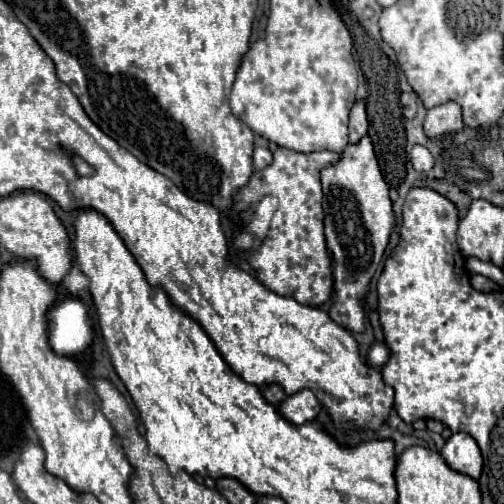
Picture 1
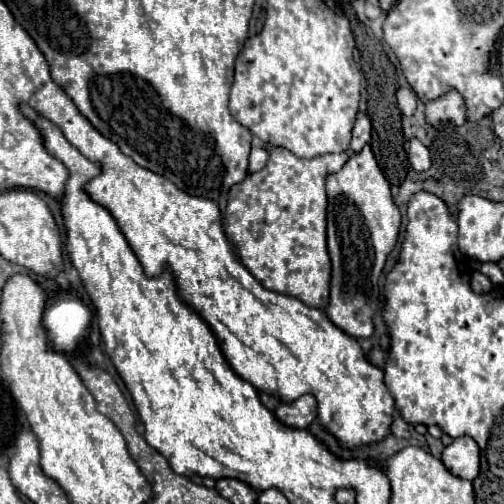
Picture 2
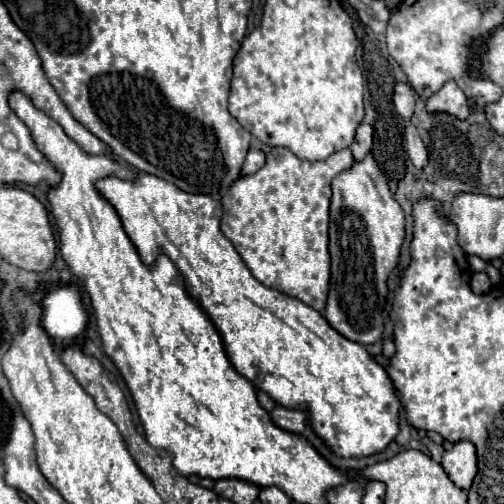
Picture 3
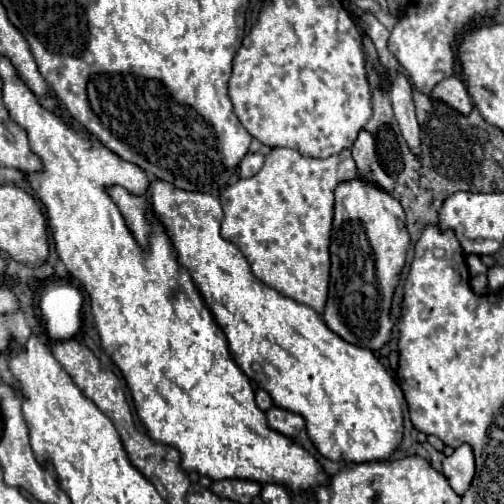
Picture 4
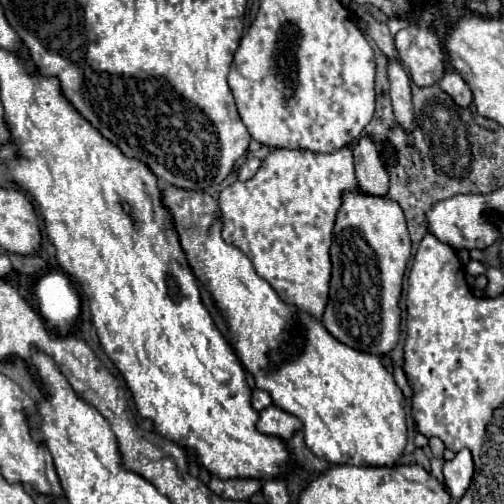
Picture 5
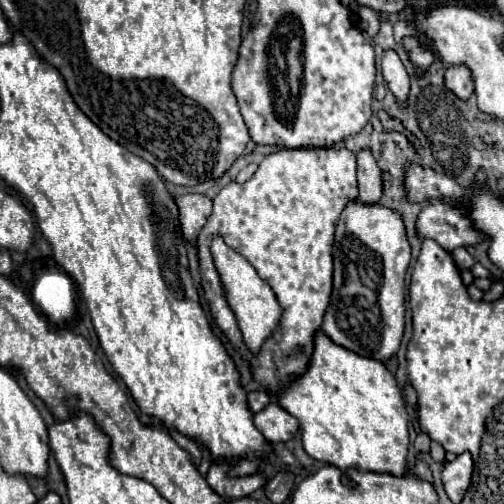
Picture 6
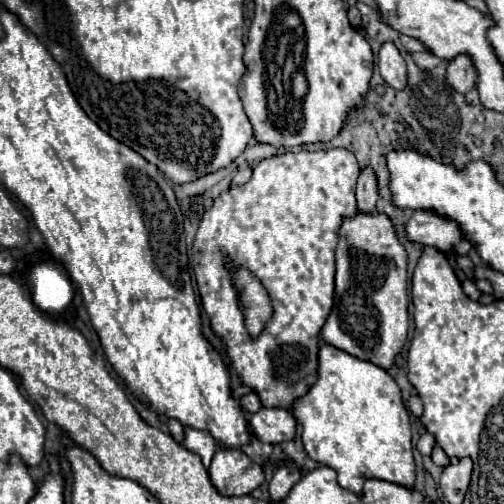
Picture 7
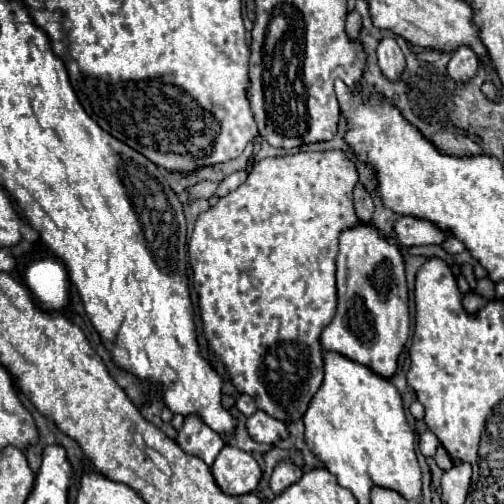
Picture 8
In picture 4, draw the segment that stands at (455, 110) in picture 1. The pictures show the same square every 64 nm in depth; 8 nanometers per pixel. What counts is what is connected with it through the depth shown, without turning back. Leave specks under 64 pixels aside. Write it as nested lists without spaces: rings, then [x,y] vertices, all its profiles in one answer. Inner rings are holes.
[[[448,76],[440,80],[434,86],[432,96],[440,96],[440,100],[444,100],[446,104],[452,104],[452,108],[456,108],[458,112],[468,114],[472,110],[472,100],[466,90],[466,84],[458,76]]]

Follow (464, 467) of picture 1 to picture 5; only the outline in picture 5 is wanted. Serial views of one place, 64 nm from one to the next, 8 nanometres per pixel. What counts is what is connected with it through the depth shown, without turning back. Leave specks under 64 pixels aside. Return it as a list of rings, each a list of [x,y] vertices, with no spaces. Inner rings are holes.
[[[468,448],[460,450],[454,456],[454,460],[444,462],[444,482],[446,482],[446,488],[448,488],[450,496],[456,502],[468,490],[472,474],[474,474],[474,464],[472,464],[472,454],[468,452]]]

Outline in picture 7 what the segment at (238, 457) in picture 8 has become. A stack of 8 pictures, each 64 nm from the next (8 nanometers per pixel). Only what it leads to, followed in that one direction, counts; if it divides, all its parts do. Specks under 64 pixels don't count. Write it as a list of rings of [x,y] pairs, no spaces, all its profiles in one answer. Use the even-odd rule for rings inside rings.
[[[220,450],[208,468],[212,484],[224,496],[250,494],[264,482],[262,466],[252,462],[242,450]]]

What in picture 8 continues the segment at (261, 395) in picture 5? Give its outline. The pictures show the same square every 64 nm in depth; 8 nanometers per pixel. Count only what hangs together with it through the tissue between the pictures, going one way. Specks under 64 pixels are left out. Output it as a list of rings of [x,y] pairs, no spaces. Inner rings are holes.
[[[238,396],[238,400],[236,400],[236,408],[244,414],[244,416],[252,416],[254,412],[256,412],[256,404],[254,404],[254,400],[250,398],[250,396]]]

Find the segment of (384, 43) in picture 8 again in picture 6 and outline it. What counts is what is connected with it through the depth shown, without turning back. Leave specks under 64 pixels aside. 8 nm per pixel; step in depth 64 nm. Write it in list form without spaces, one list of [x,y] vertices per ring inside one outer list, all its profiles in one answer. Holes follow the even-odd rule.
[[[384,50],[384,56],[382,56],[382,76],[388,82],[388,86],[394,92],[394,96],[398,98],[398,102],[402,104],[404,96],[408,96],[410,78],[408,78],[408,72],[406,72],[402,60],[398,58],[398,54],[394,50]]]

